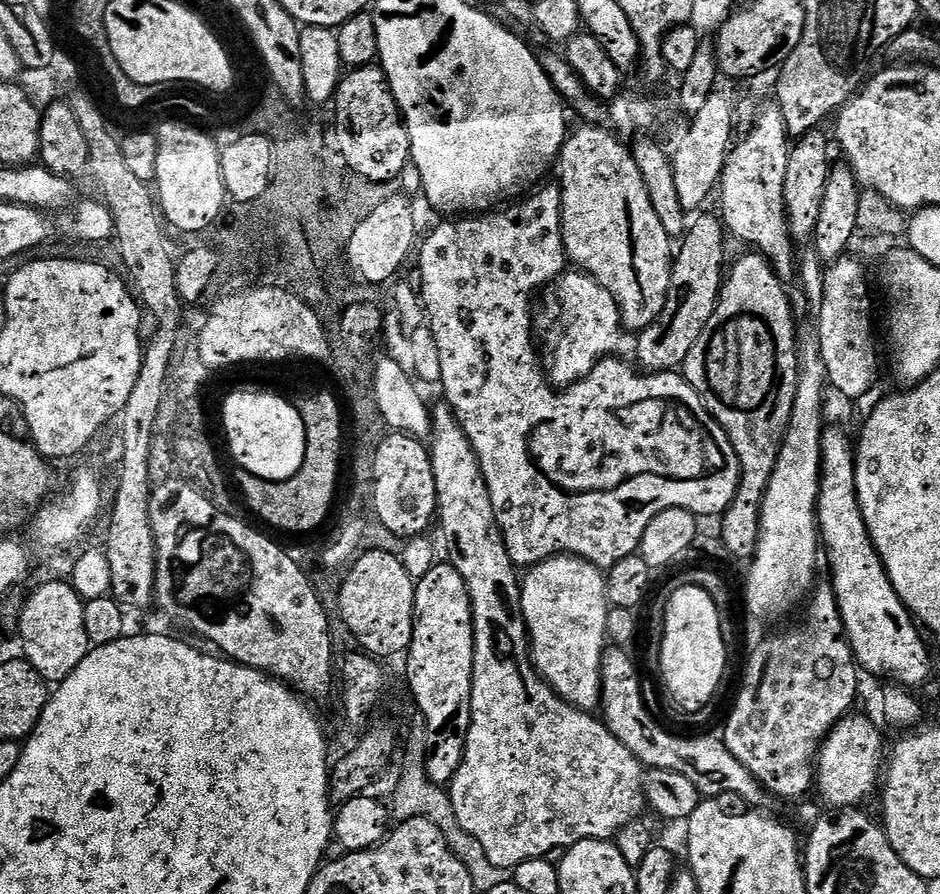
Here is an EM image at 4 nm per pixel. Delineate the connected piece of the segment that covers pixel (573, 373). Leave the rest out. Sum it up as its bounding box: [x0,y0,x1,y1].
[534,270,622,390]

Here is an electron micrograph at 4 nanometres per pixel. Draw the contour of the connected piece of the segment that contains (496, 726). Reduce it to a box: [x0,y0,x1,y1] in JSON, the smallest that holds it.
[430,403,646,870]

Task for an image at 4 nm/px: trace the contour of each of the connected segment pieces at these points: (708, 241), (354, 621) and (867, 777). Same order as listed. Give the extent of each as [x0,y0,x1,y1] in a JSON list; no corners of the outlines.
[[635,215,726,373],[341,551,416,657],[818,714,886,810]]

